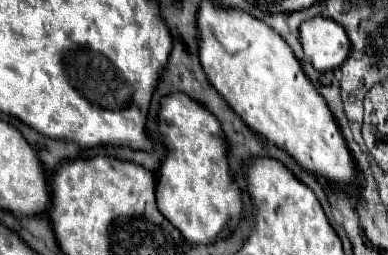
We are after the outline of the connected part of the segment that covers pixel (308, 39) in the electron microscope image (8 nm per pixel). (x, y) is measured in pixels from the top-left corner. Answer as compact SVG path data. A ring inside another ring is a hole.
M312 17L300 25L300 43L304 57L316 71L338 69L350 53L346 31L332 19Z

